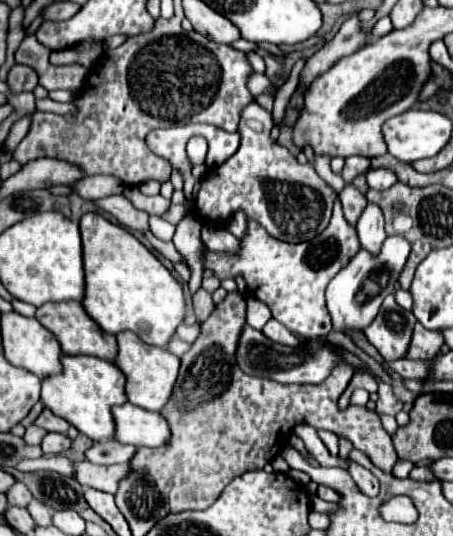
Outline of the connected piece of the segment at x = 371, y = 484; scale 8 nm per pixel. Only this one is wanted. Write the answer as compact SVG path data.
M350 464L350 476L356 482L356 486L360 486L360 492L364 492L366 496L378 496L378 480L374 478L372 472L368 472L366 468L358 466L358 464Z

